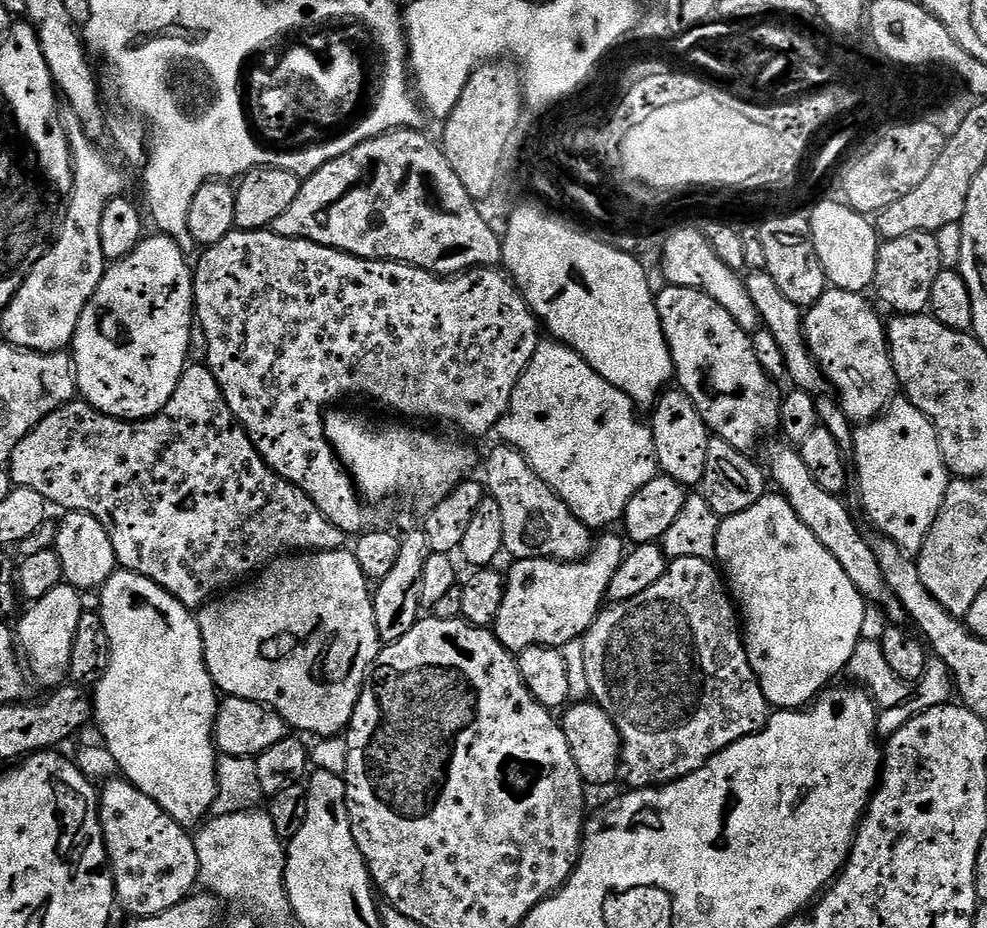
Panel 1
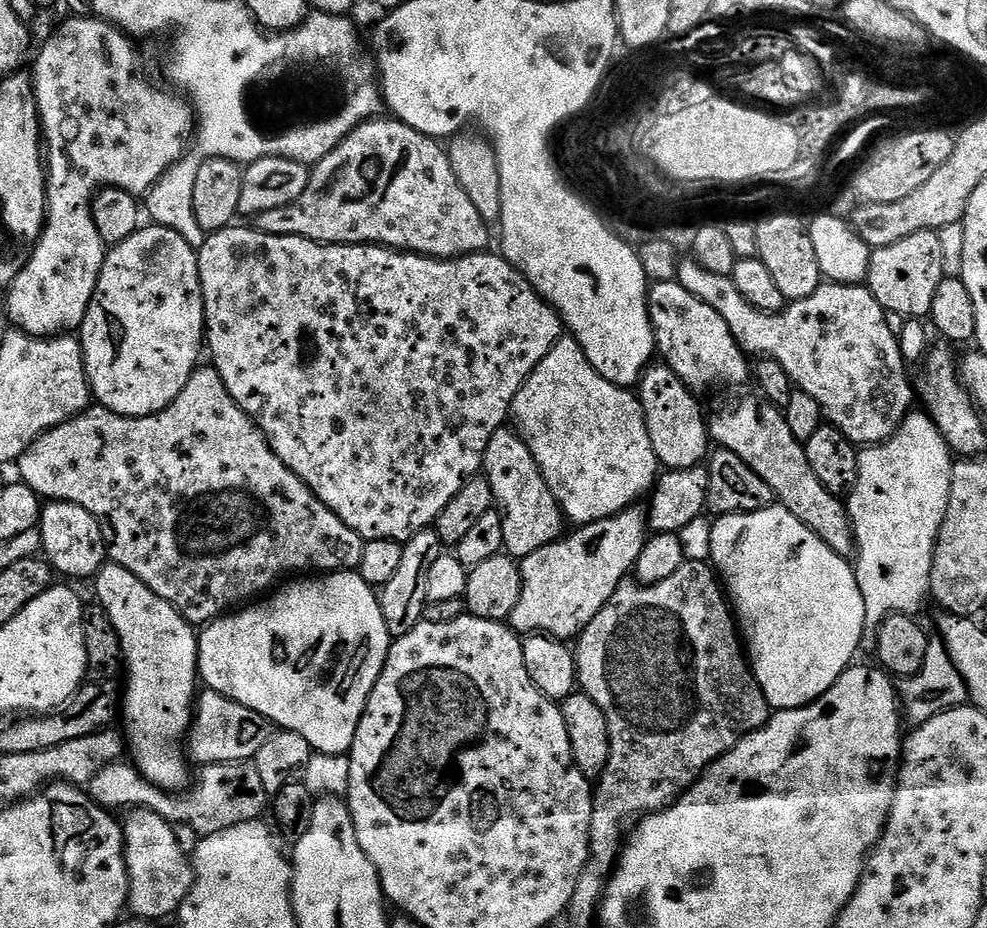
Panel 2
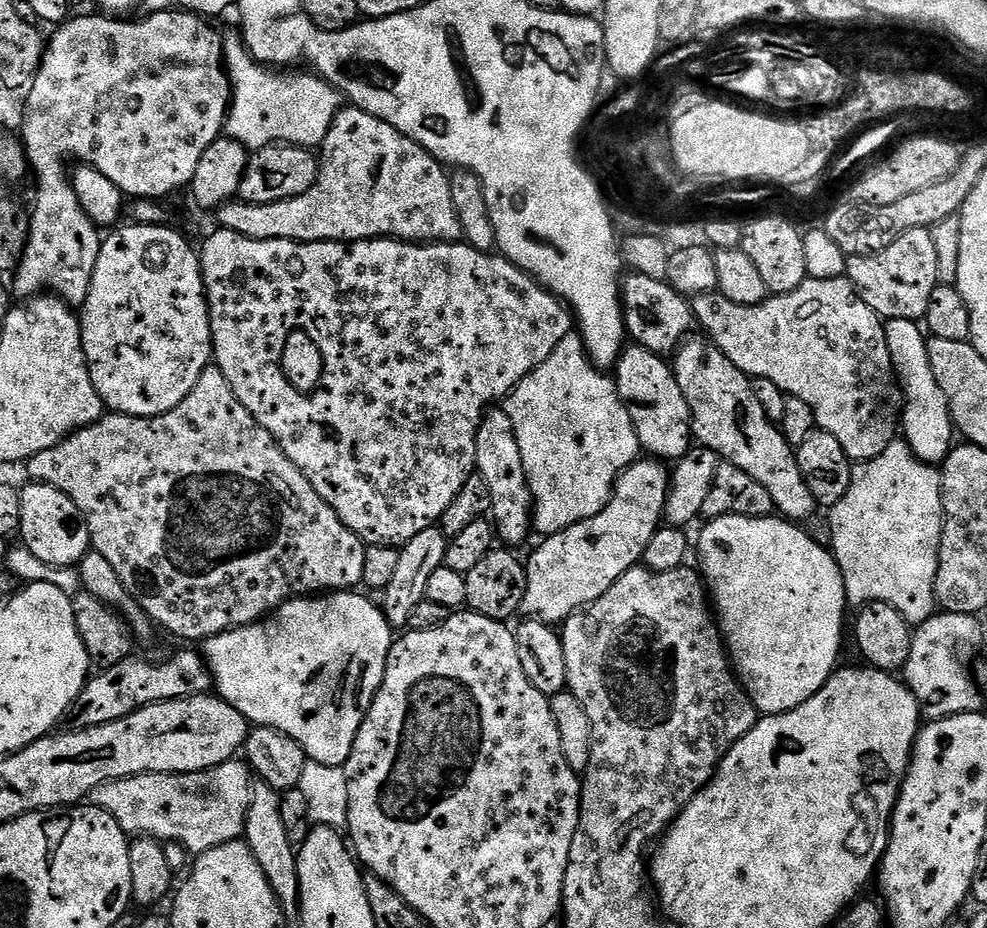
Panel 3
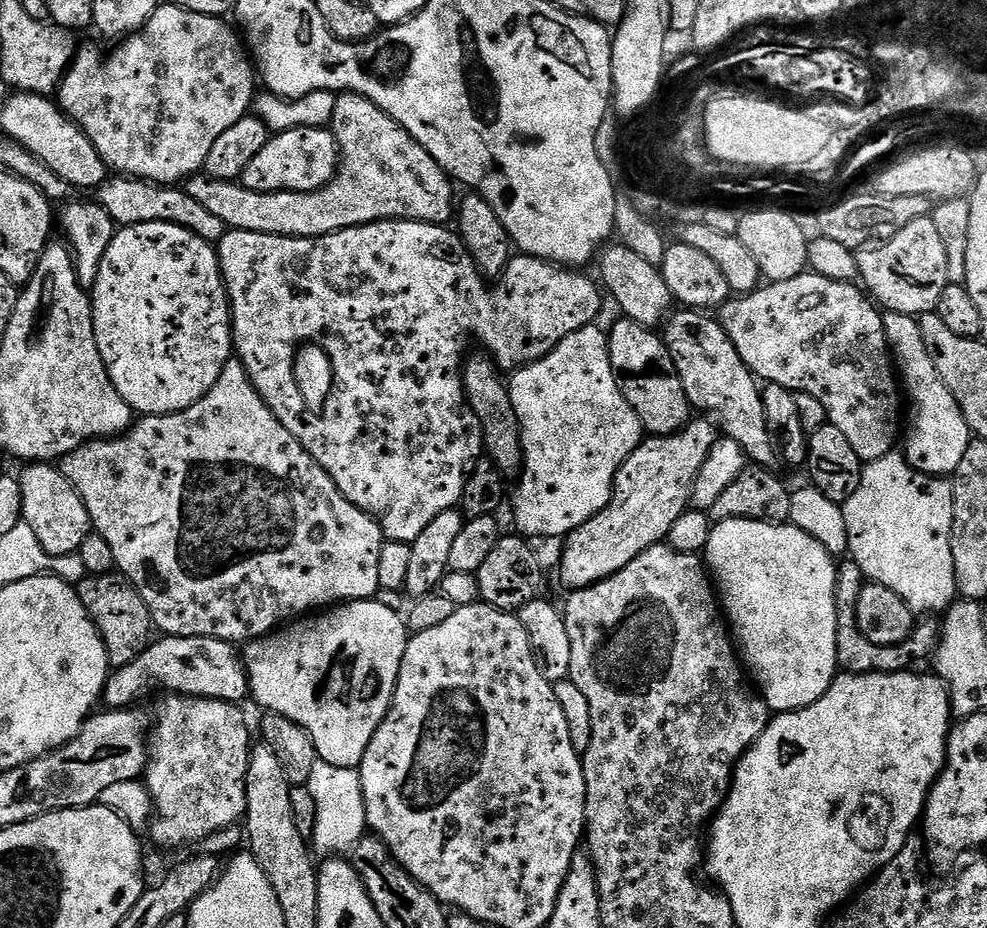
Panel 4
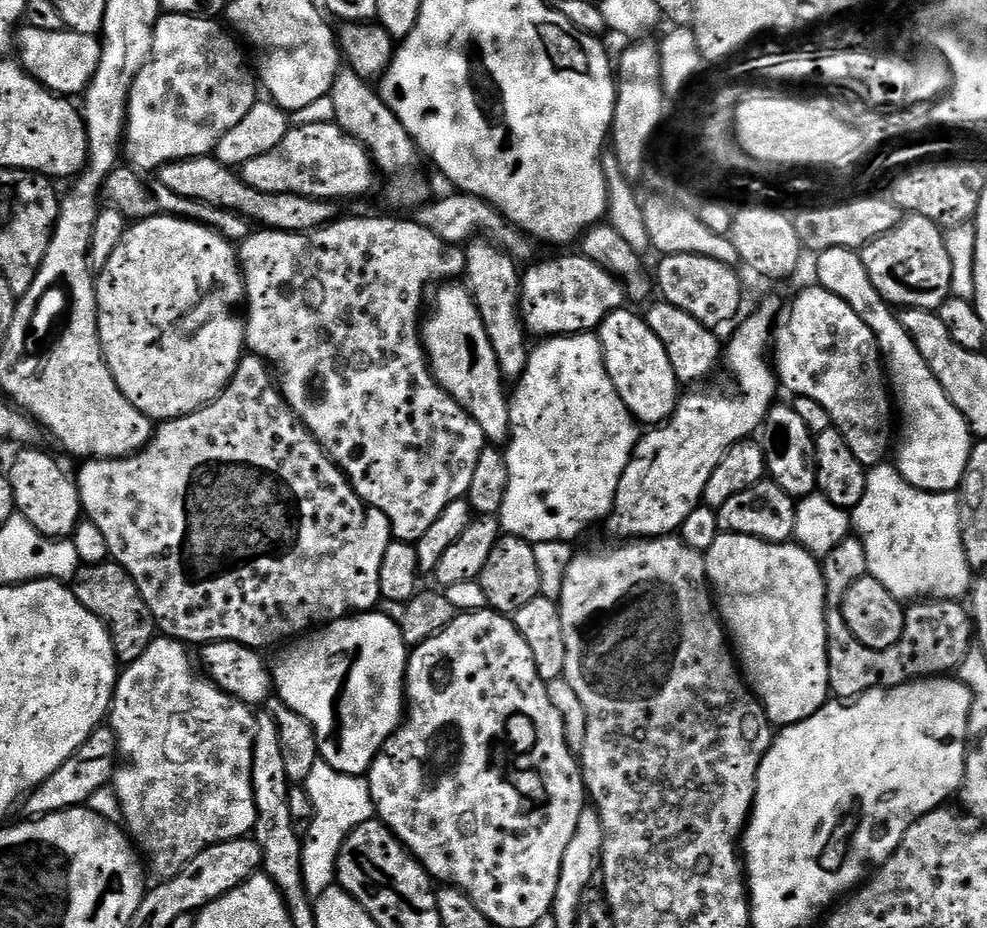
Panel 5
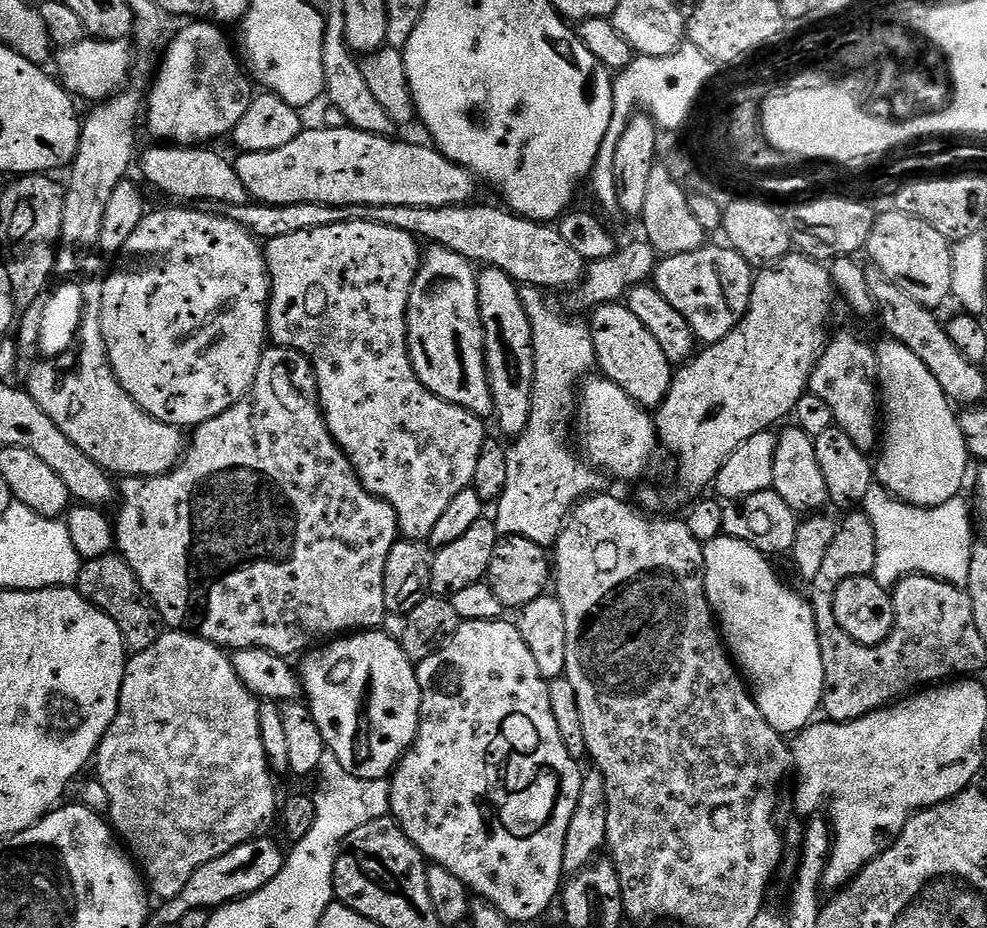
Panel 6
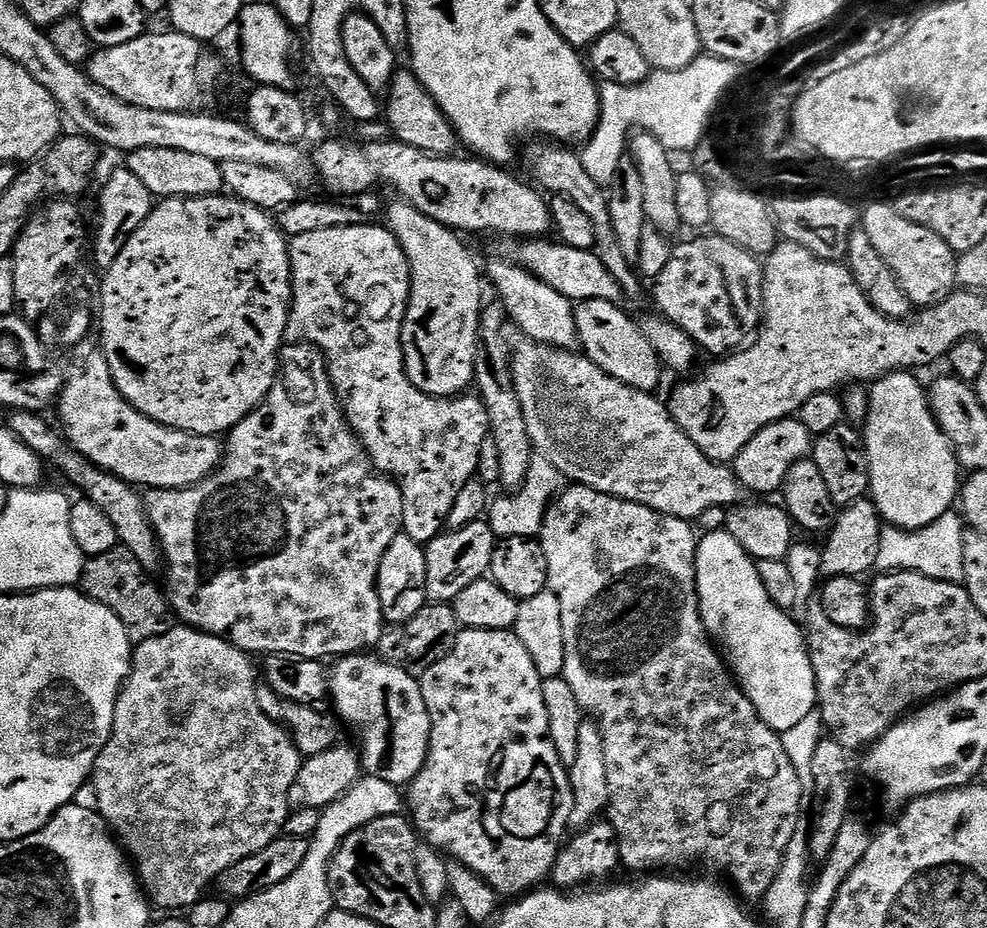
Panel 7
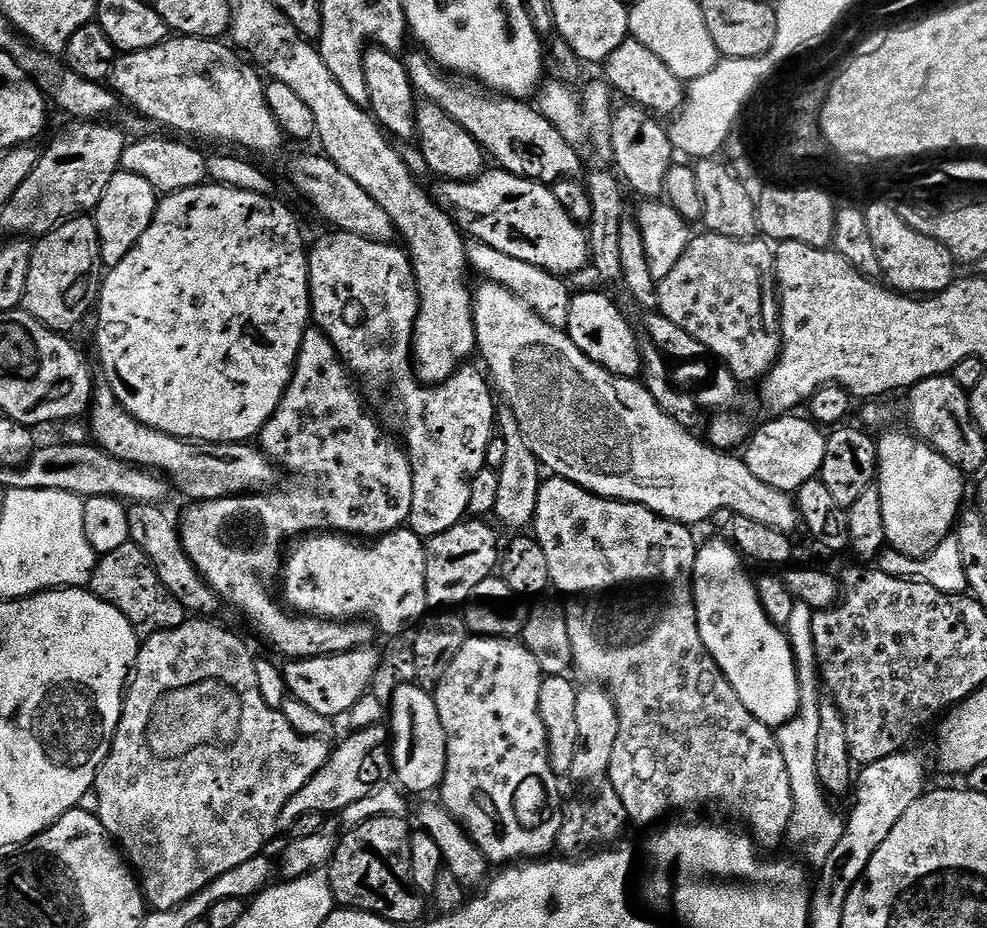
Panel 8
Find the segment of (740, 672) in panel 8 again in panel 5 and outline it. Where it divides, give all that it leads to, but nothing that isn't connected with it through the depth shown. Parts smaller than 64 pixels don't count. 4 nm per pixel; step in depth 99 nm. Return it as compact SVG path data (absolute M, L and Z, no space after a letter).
M725 532L704 557L708 583L718 597L721 621L734 645L749 688L773 725L797 724L829 703L826 586L821 561L795 542L771 544L746 534Z

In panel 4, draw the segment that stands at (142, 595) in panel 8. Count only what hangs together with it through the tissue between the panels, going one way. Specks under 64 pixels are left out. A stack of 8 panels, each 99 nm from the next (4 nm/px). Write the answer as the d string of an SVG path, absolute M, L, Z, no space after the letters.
M115 571L97 576L88 574L75 585L75 589L82 606L88 611L88 616L100 631L100 637L106 646L108 663L113 669L134 662L138 654L147 650L154 636L152 615L146 602L142 602L142 594L138 594L136 587L127 578Z

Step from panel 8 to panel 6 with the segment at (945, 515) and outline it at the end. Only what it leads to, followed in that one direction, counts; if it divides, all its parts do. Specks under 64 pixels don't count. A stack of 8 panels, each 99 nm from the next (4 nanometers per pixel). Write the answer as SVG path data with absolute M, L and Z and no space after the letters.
M884 338L880 344L875 347L876 354L876 379L878 381L878 400L882 405L882 443L878 448L878 457L874 464L874 480L879 487L887 488L897 500L903 500L905 504L913 504L919 508L933 508L942 502L950 502L950 498L961 495L960 487L964 484L964 479L968 476L968 463L970 457L968 455L968 447L966 446L966 438L960 429L960 422L957 413L952 413L953 405L950 403L947 394L942 390L942 386L938 386L938 381L934 378L934 374L930 374L930 370L926 370L926 366L922 363L922 358L918 358L918 354L914 354L909 347L891 338Z

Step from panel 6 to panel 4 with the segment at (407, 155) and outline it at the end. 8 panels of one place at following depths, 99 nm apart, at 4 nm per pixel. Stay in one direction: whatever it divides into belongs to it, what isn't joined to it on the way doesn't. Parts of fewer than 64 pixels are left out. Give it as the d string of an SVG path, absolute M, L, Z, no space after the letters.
M327 127L291 128L269 135L266 146L250 158L239 183L259 192L313 192L329 184L340 162L336 138Z

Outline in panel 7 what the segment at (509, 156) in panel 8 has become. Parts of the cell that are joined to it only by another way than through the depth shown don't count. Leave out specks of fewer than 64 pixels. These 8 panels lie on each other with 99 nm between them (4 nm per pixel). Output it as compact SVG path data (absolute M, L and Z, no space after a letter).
M532 142L528 146L529 148L525 152L523 149L522 160L524 156L524 168L526 171L532 172L533 178L531 177L531 179L545 193L570 198L570 202L574 202L574 206L579 206L590 217L596 239L594 251L598 258L602 258L602 266L606 266L606 270L610 270L610 274L614 274L614 282L618 282L618 286L622 286L625 297L632 298L632 296L642 295L645 285L642 283L637 269L630 262L626 262L626 257L622 255L622 246L618 242L618 234L614 234L614 222L610 222L610 206L606 188L590 178L583 166L581 153L556 142Z

